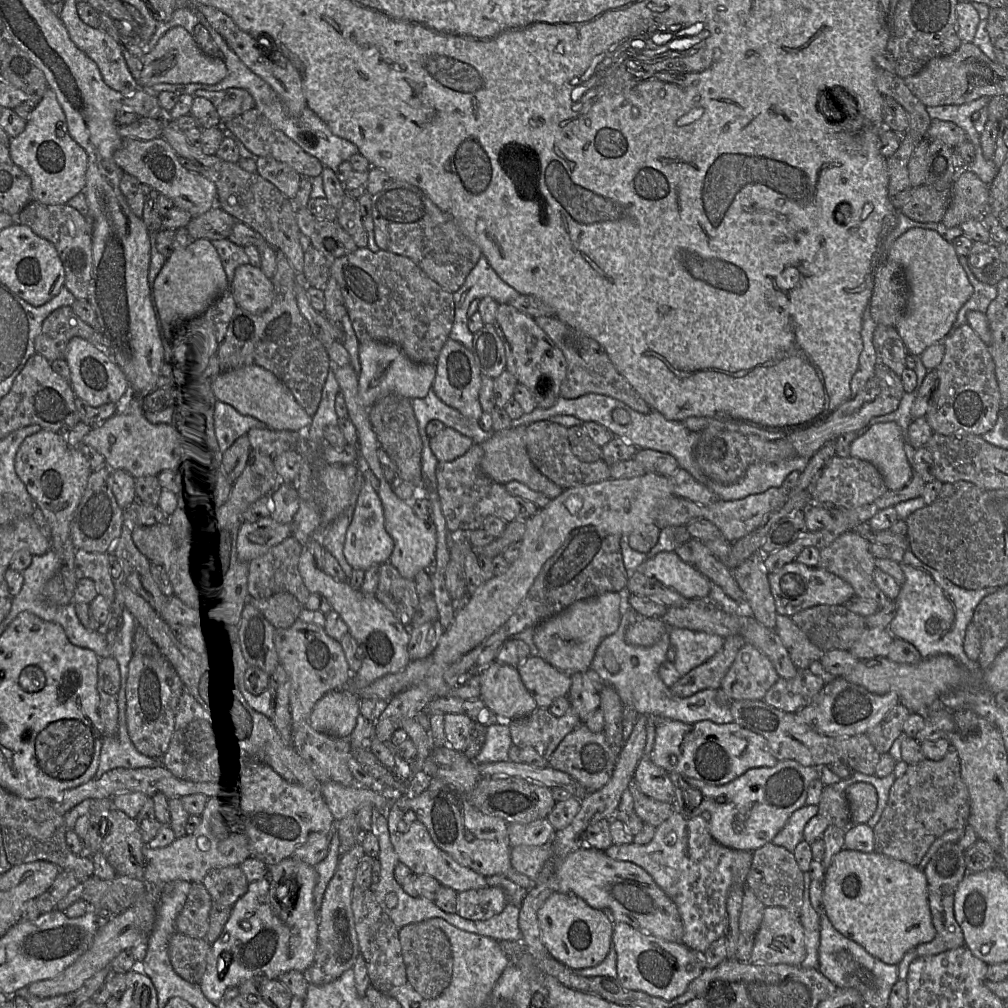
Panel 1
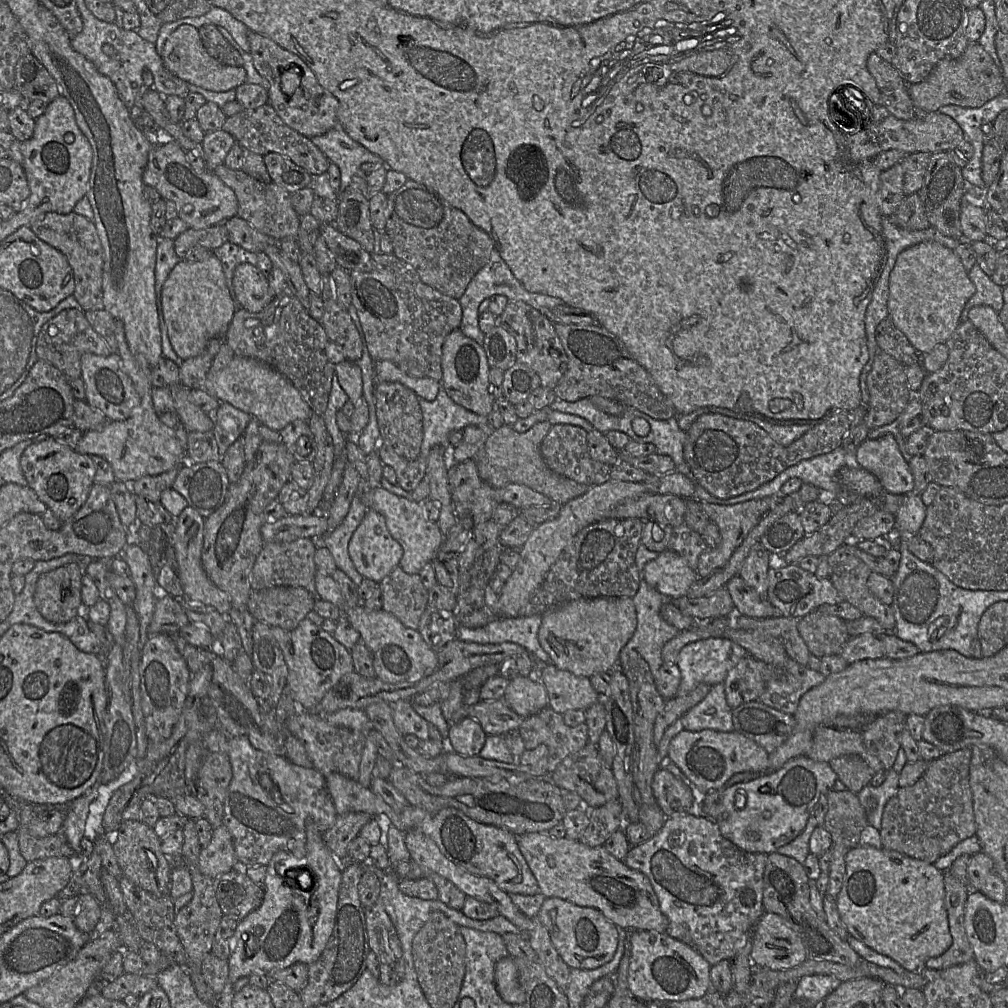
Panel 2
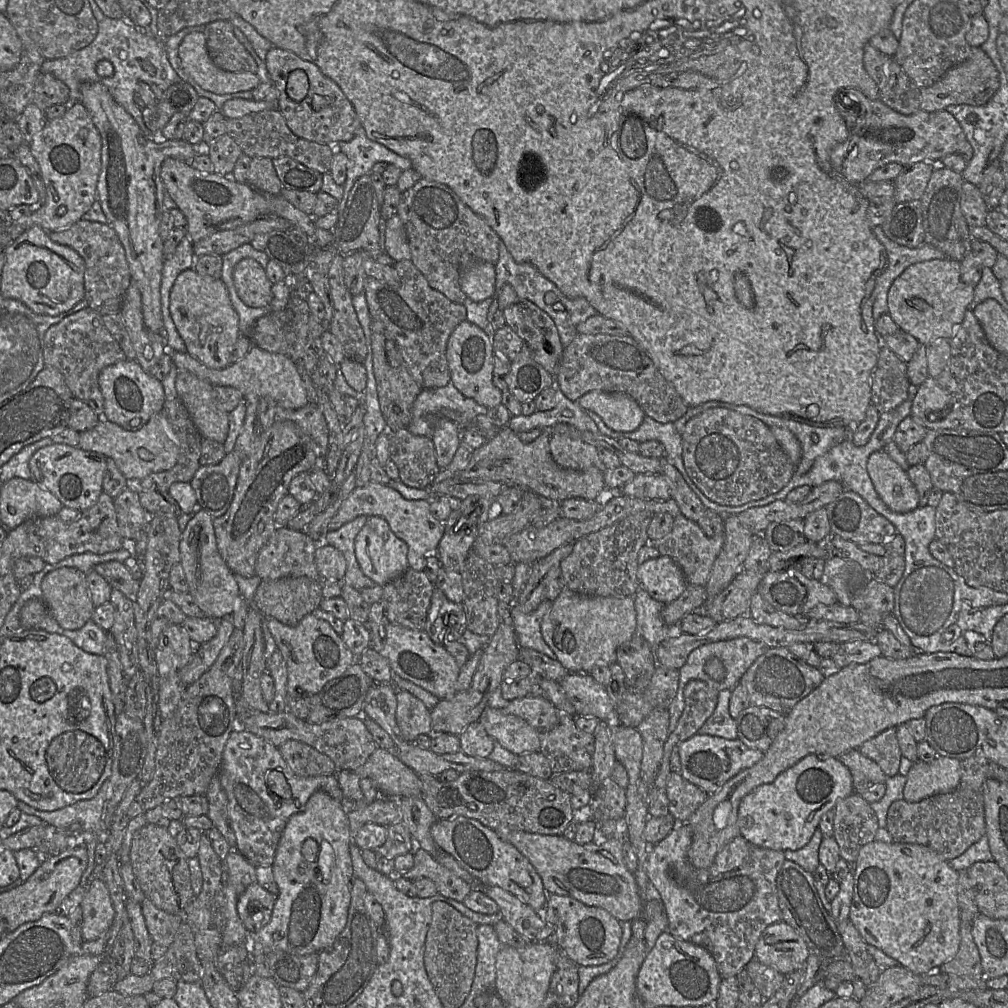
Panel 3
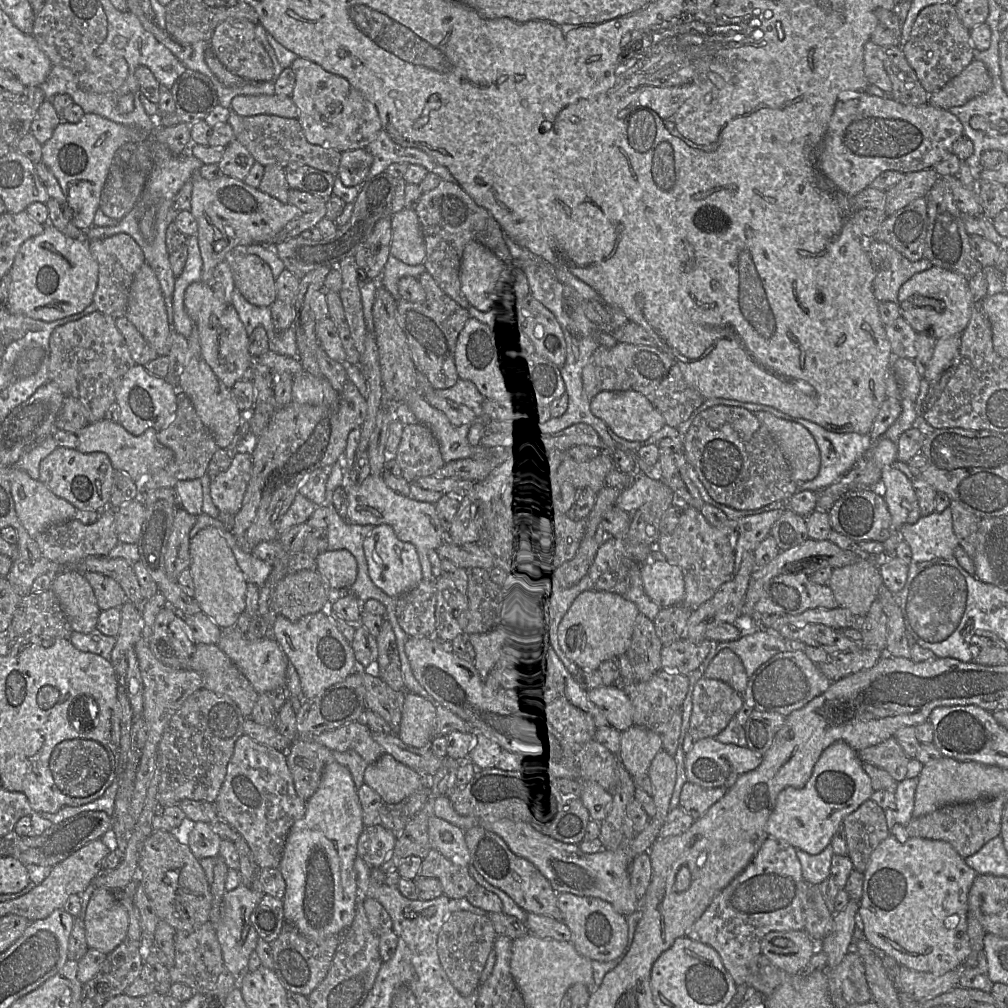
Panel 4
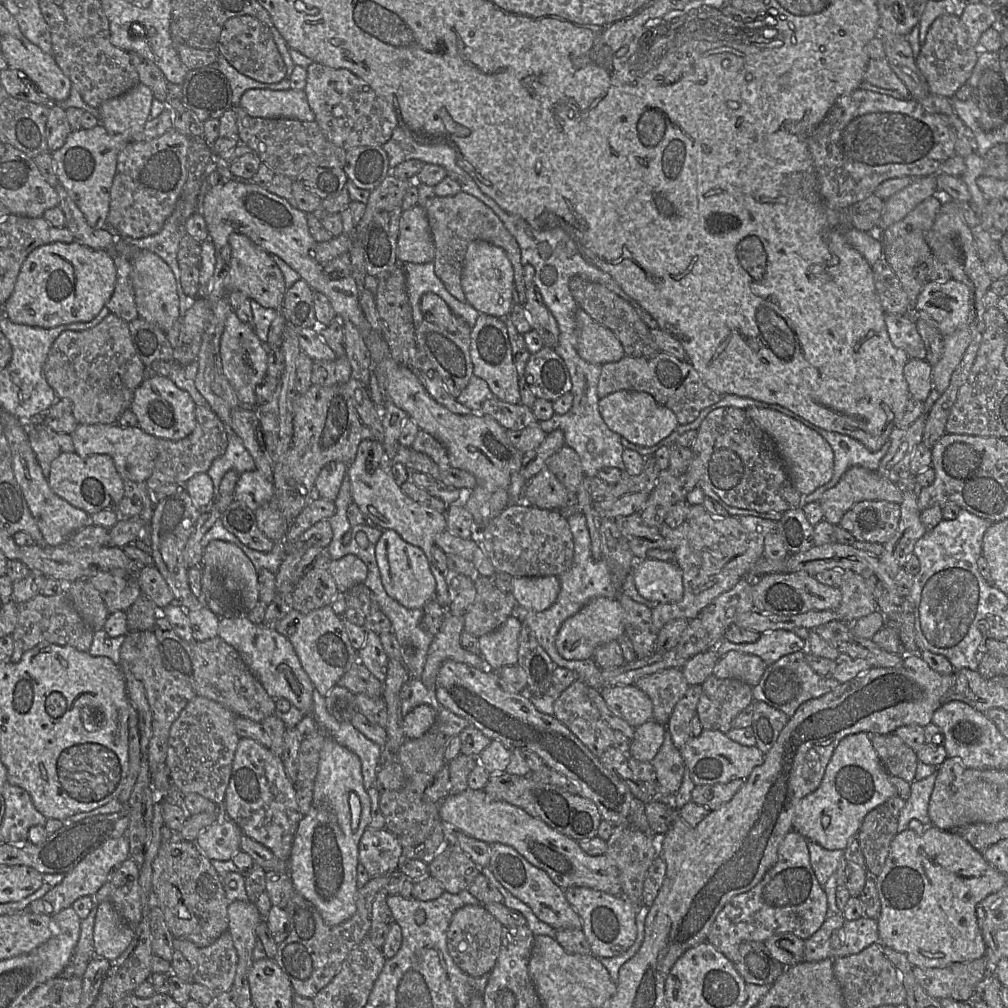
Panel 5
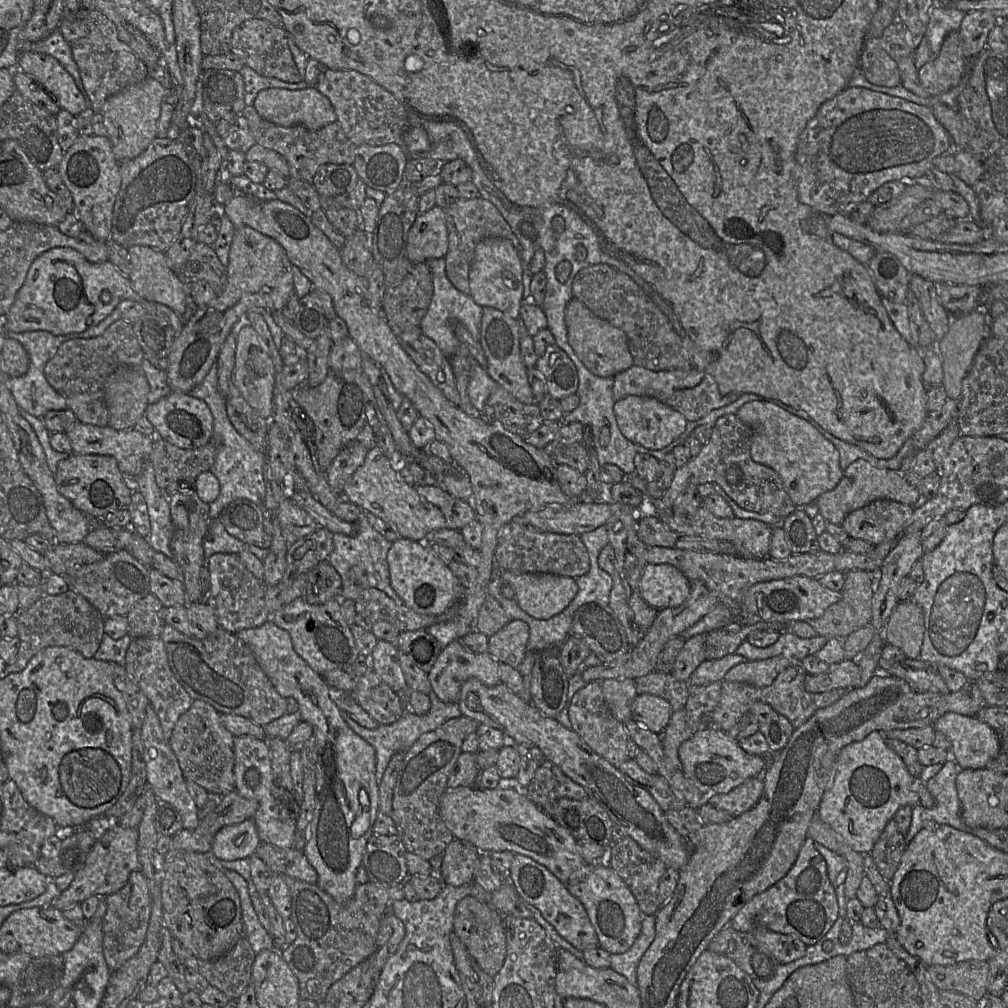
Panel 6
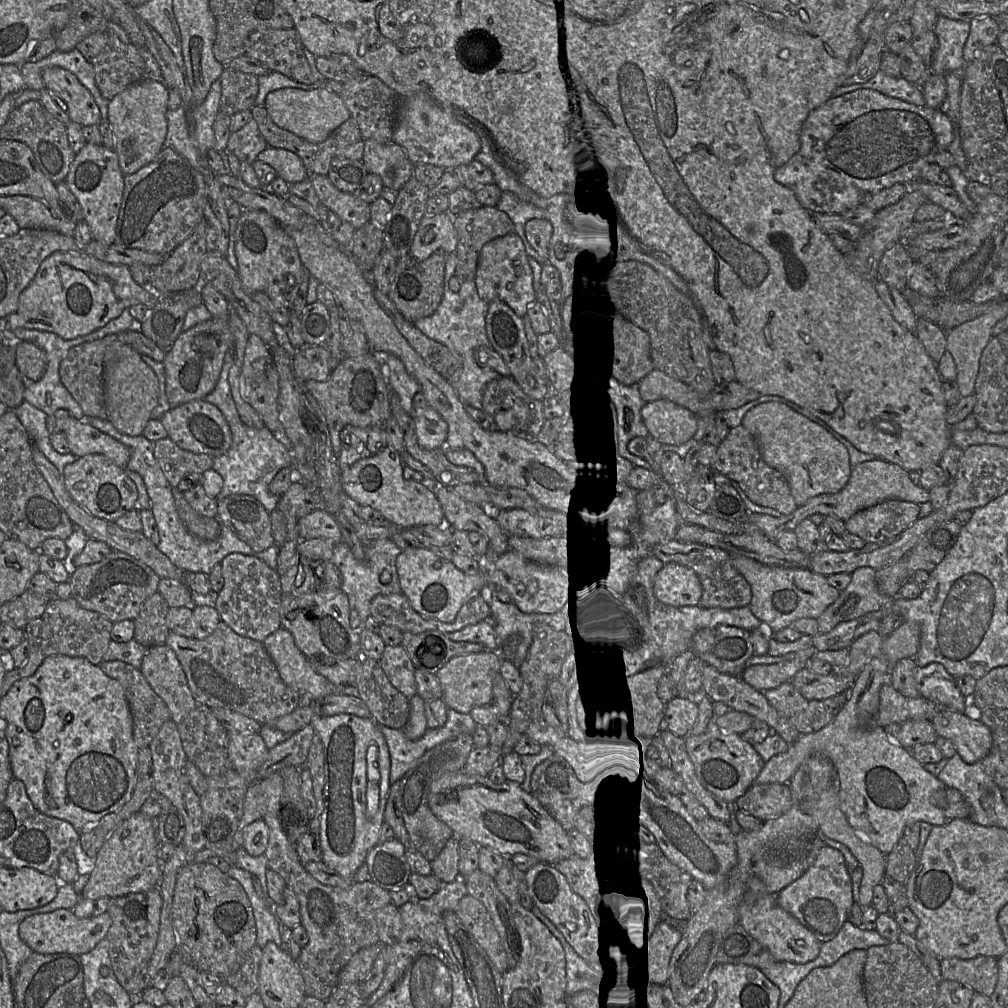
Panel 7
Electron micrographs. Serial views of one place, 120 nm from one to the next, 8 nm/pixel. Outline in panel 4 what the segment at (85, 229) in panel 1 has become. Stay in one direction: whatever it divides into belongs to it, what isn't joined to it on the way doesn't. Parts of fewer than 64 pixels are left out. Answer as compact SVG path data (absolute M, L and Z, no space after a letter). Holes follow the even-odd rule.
M118 233L104 239L88 240L89 250L99 267L97 287L93 303L97 310L114 319L125 316L128 306L129 290L135 274L146 262L143 250L126 233Z

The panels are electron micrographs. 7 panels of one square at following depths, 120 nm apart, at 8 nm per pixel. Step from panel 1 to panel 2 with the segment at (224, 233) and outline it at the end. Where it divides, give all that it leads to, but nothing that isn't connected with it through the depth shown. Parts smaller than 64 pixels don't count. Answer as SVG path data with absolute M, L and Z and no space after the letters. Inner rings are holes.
M239 216L231 217L225 220L223 224L228 231L229 242L250 252L264 252L267 247L272 246L280 249L280 240L255 229L249 222Z

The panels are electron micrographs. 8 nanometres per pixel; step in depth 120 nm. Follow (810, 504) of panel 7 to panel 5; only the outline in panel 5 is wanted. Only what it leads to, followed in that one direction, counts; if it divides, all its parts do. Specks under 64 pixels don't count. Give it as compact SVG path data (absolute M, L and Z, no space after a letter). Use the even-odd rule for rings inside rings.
M861 466L849 468L840 481L820 499L824 519L834 526L846 512L864 500L884 500L900 504L903 488L898 483Z

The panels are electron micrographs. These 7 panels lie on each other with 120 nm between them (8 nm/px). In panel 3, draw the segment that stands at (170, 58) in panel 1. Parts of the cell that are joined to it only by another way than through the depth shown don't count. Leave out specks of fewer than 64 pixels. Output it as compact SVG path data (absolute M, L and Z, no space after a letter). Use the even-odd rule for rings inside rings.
M202 32L187 34L178 50L183 68L202 89L224 95L252 91L261 84L256 73L225 71L213 62Z

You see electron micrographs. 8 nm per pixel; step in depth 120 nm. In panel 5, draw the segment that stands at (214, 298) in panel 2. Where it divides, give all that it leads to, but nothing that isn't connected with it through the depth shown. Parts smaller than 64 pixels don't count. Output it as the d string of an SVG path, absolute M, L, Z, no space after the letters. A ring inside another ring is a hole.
M231 311L225 321L225 327L220 340L220 355L226 377L234 388L241 406L255 409L257 406L255 388L267 375L268 352L252 328L241 321L234 311Z

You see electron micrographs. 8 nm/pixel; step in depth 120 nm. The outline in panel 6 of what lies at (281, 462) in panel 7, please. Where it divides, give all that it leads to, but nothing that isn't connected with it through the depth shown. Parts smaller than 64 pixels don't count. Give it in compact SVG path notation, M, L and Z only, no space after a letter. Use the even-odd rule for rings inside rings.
M217 364L211 367L203 381L194 387L190 395L203 400L211 410L213 416L213 433L211 440L217 448L217 454L210 470L219 480L220 493L218 497L209 504L210 519L217 518L221 511L233 500L244 498L264 508L266 497L266 484L264 477L264 465L266 453L257 451L253 445L246 440L231 423L226 408L226 396L218 387Z

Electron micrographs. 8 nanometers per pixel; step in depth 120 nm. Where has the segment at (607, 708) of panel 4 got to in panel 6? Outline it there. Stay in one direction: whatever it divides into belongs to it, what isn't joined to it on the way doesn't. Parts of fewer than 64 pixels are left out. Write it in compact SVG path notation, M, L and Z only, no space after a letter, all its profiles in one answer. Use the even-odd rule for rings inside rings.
M638 694L632 703L632 719L654 733L661 733L672 714L670 703L652 694Z

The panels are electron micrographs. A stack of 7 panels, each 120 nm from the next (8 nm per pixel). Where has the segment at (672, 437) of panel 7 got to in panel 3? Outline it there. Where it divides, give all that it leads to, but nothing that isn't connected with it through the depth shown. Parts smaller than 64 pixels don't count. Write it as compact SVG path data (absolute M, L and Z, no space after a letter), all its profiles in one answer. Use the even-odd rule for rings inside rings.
M592 391L578 399L585 411L597 414L607 427L616 432L633 432L639 428L646 414L629 395Z

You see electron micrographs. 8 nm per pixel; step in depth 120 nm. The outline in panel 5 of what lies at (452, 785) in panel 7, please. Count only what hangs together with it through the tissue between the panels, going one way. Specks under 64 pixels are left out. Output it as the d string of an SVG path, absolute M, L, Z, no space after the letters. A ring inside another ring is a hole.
M467 788L460 794L448 795L442 800L439 813L447 827L489 844L501 843L513 847L533 866L545 871L563 890L569 887L588 887L615 896L622 895L616 868L606 854L586 854L576 840L557 832L515 805L488 799L483 789Z

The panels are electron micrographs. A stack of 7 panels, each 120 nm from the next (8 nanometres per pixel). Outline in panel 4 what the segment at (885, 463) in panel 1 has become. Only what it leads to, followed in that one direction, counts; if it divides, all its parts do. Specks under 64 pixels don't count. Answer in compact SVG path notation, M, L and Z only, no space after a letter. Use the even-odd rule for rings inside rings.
M894 466L882 470L880 485L892 517L890 536L883 542L886 556L894 556L897 545L903 540L901 528L916 523L921 516L914 483Z

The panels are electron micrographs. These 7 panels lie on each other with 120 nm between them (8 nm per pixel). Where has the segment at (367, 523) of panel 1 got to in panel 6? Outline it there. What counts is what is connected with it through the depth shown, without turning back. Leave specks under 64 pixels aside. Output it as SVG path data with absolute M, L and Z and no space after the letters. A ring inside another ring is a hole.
M399 538L387 553L390 584L403 604L423 615L441 615L453 602L460 602L464 589L459 579L430 549L428 544Z

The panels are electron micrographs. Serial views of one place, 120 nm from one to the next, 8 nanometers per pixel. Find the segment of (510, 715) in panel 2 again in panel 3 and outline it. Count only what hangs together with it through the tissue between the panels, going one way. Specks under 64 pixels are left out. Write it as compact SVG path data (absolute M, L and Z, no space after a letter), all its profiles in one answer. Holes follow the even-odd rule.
M536 694L511 700L501 711L522 718L538 731L555 727L561 713L547 698Z

